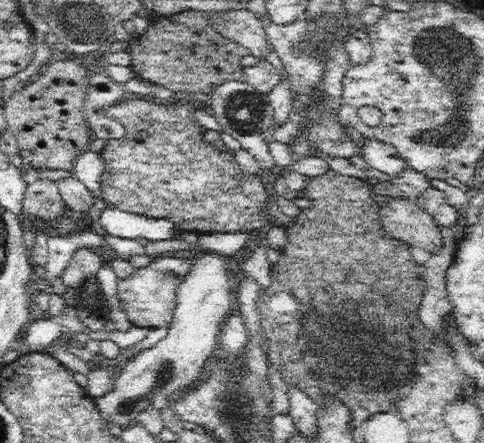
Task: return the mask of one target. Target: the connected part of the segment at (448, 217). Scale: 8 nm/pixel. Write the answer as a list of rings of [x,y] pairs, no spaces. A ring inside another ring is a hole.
[[[429,187],[416,200],[418,206],[425,210],[441,227],[453,226],[459,220],[458,208],[449,206],[445,193],[435,187]]]

